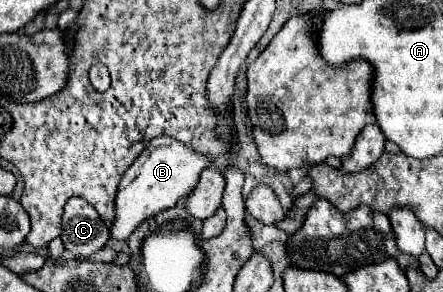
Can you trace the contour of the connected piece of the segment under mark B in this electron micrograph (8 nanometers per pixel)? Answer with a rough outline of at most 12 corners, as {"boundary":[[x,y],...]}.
{"boundary":[[151,140],[115,196],[111,238],[173,208],[209,158]]}

